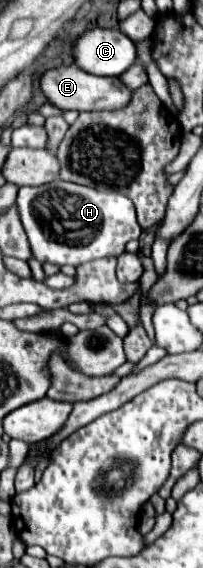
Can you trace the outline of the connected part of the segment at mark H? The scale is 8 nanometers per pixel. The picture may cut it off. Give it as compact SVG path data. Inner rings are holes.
M51 181L39 187L21 187L17 195L17 207L21 215L21 223L29 237L31 253L41 263L55 263L55 265L81 265L93 259L121 255L125 251L127 241L139 239L141 227L135 219L135 209L131 207L131 199L119 195L117 191L95 191L91 187L83 187L77 183L67 181Z

